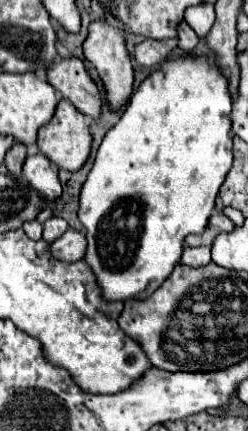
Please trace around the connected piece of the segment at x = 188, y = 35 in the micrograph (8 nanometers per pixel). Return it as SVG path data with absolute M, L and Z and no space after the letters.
M181 22L177 30L179 30L179 48L187 50L187 52L193 52L195 46L199 44L197 34L191 30L191 26L187 22Z

